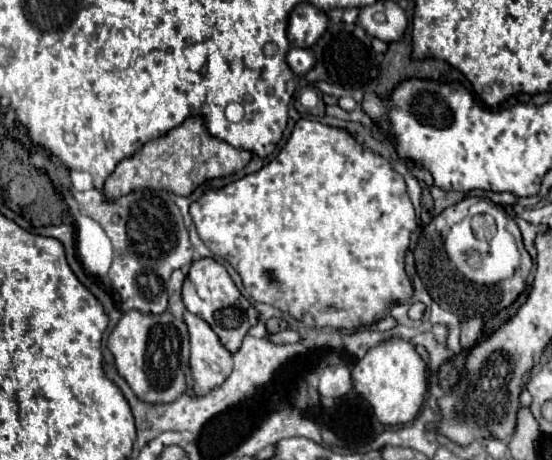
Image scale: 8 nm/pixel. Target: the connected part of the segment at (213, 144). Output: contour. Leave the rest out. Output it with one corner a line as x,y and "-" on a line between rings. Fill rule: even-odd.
189,117
181,127
169,131
165,137
149,141
137,155
121,161
113,175
105,181
103,195
107,201
115,201
133,191
163,189
187,197
195,187
203,185
209,179
221,179
241,171
251,161
251,157
253,155
249,151
235,149
223,141
213,139
205,129
203,119

